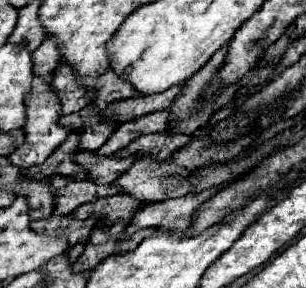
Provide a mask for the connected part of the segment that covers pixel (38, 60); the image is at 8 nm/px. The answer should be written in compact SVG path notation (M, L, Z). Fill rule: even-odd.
M49 39L43 41L41 47L37 47L33 53L31 53L31 61L33 61L33 73L39 75L45 83L51 81L51 75L57 67L57 61L59 61L59 55L55 51L57 47L53 43L49 43Z

